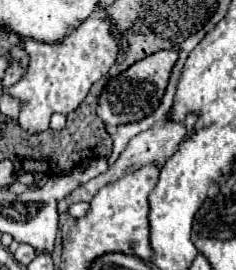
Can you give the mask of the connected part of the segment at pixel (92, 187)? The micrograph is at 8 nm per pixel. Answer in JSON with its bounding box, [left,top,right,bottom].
[58,114,196,214]

